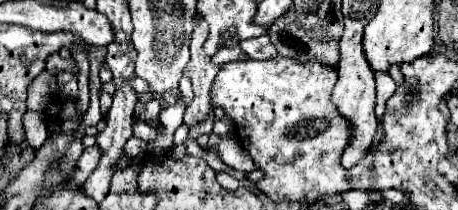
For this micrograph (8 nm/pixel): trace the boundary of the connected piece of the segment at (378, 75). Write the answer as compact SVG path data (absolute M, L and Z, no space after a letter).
M375 72L374 76L377 91L375 106L375 114L377 118L377 130L372 144L377 144L380 141L380 138L382 138L383 134L383 124L381 120L385 112L386 101L395 92L396 84L388 73Z

